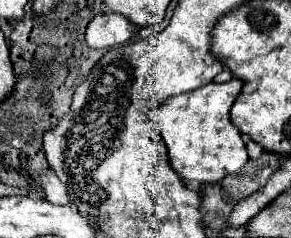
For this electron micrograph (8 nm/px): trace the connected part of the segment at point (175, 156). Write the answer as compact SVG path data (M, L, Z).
M231 78L225 84L209 82L193 92L173 96L151 114L151 122L161 130L167 146L169 164L185 184L215 184L227 174L239 172L249 160L241 132L229 120L229 108L233 106L241 86L243 82L239 78Z

